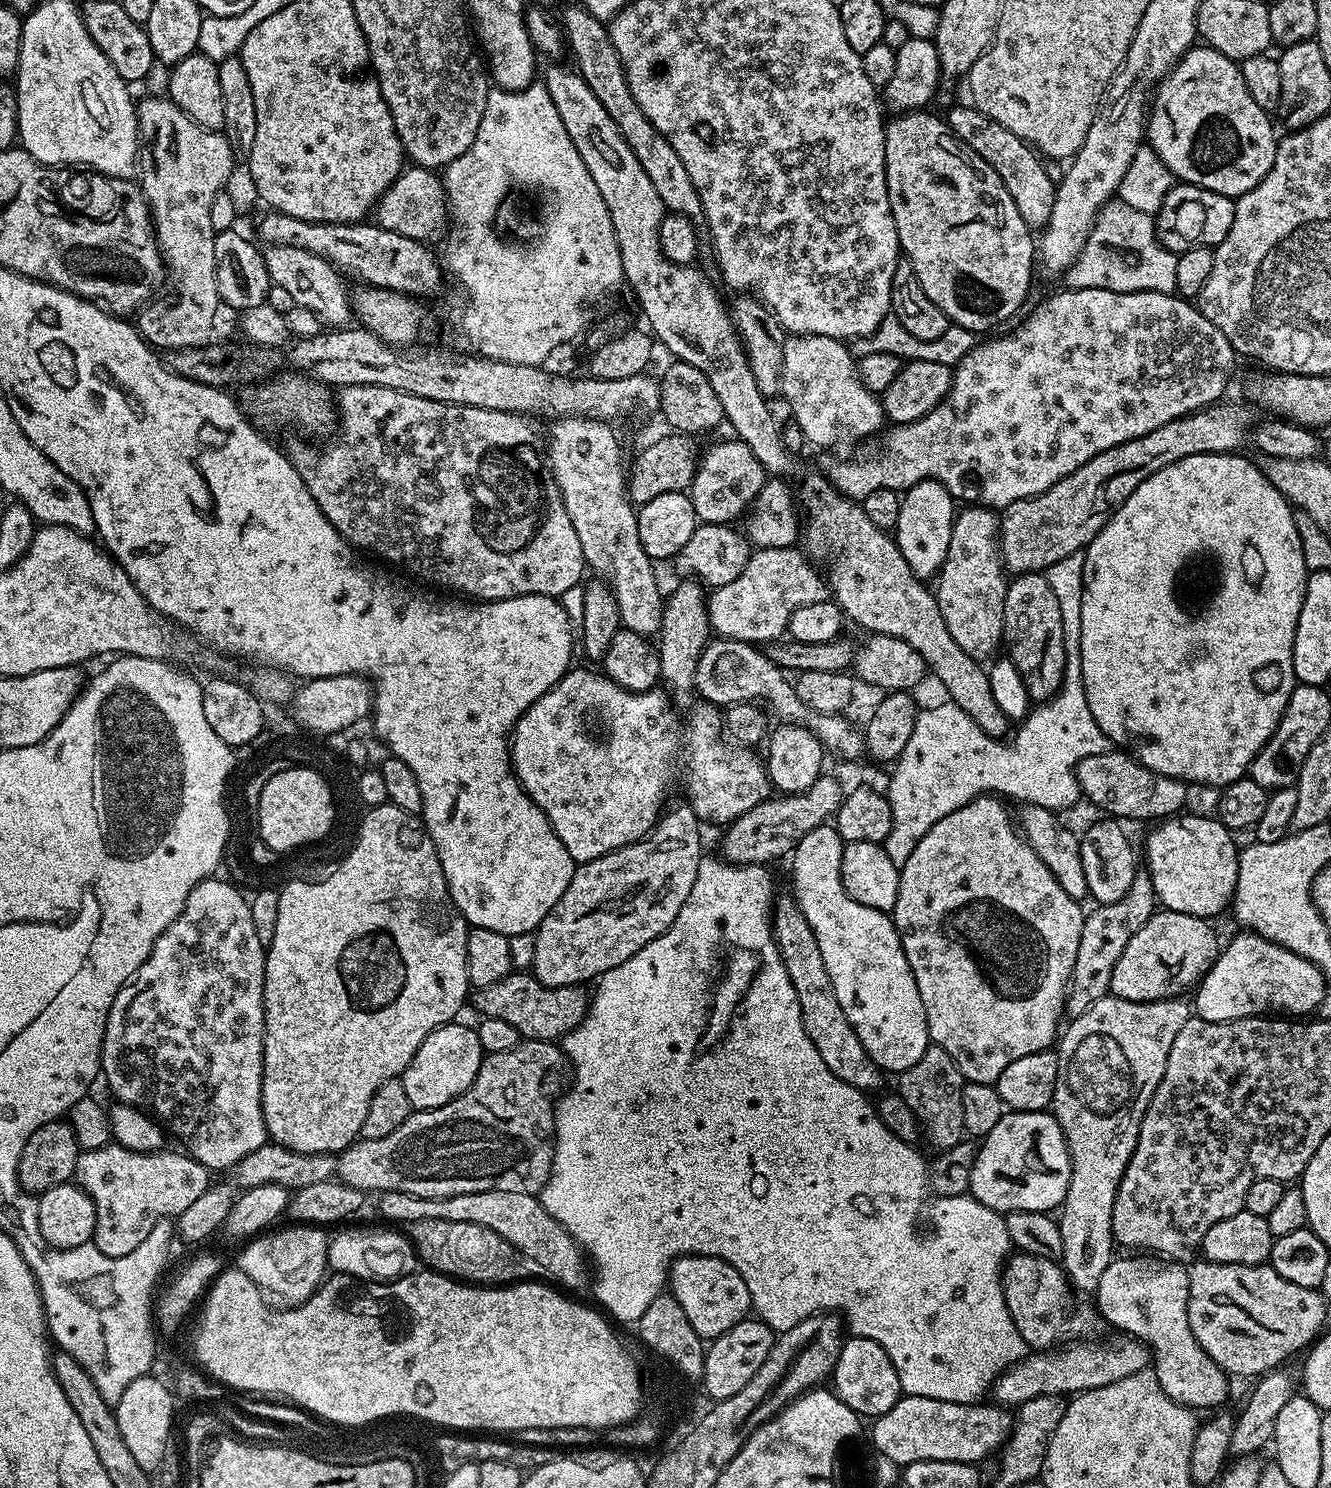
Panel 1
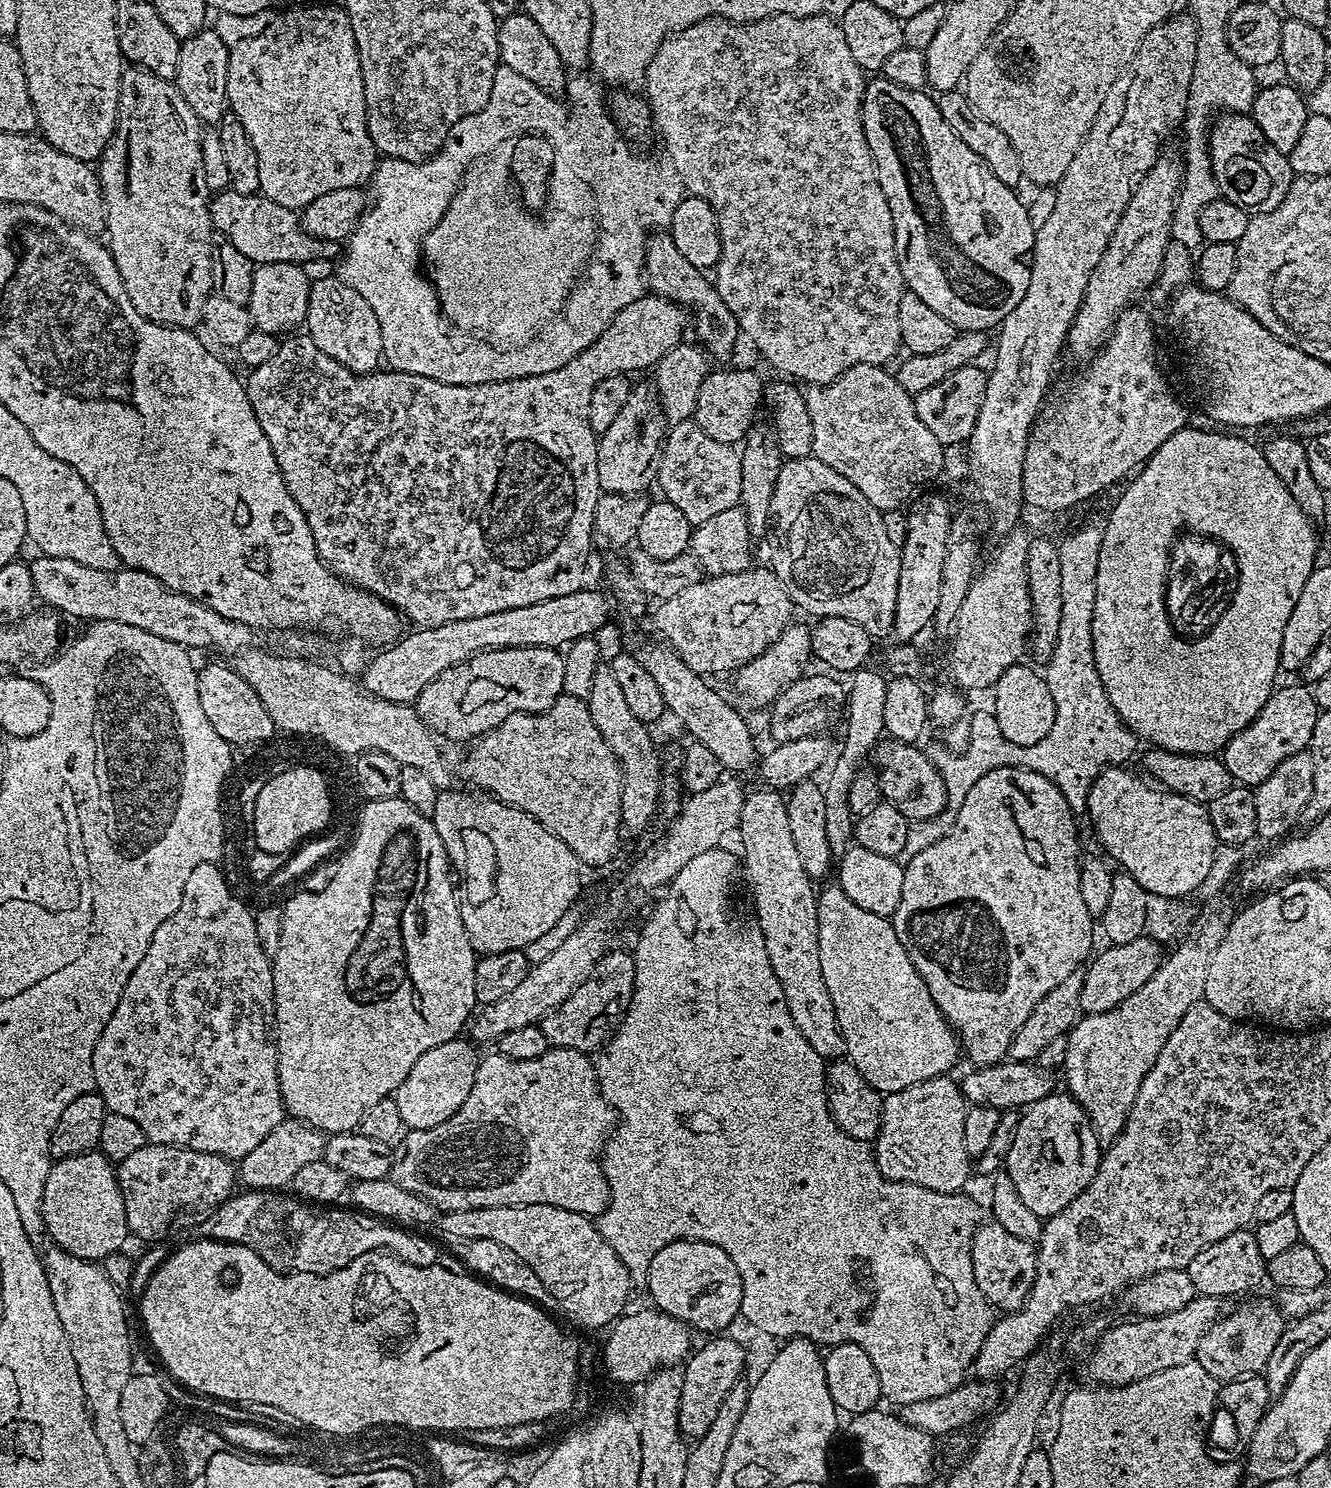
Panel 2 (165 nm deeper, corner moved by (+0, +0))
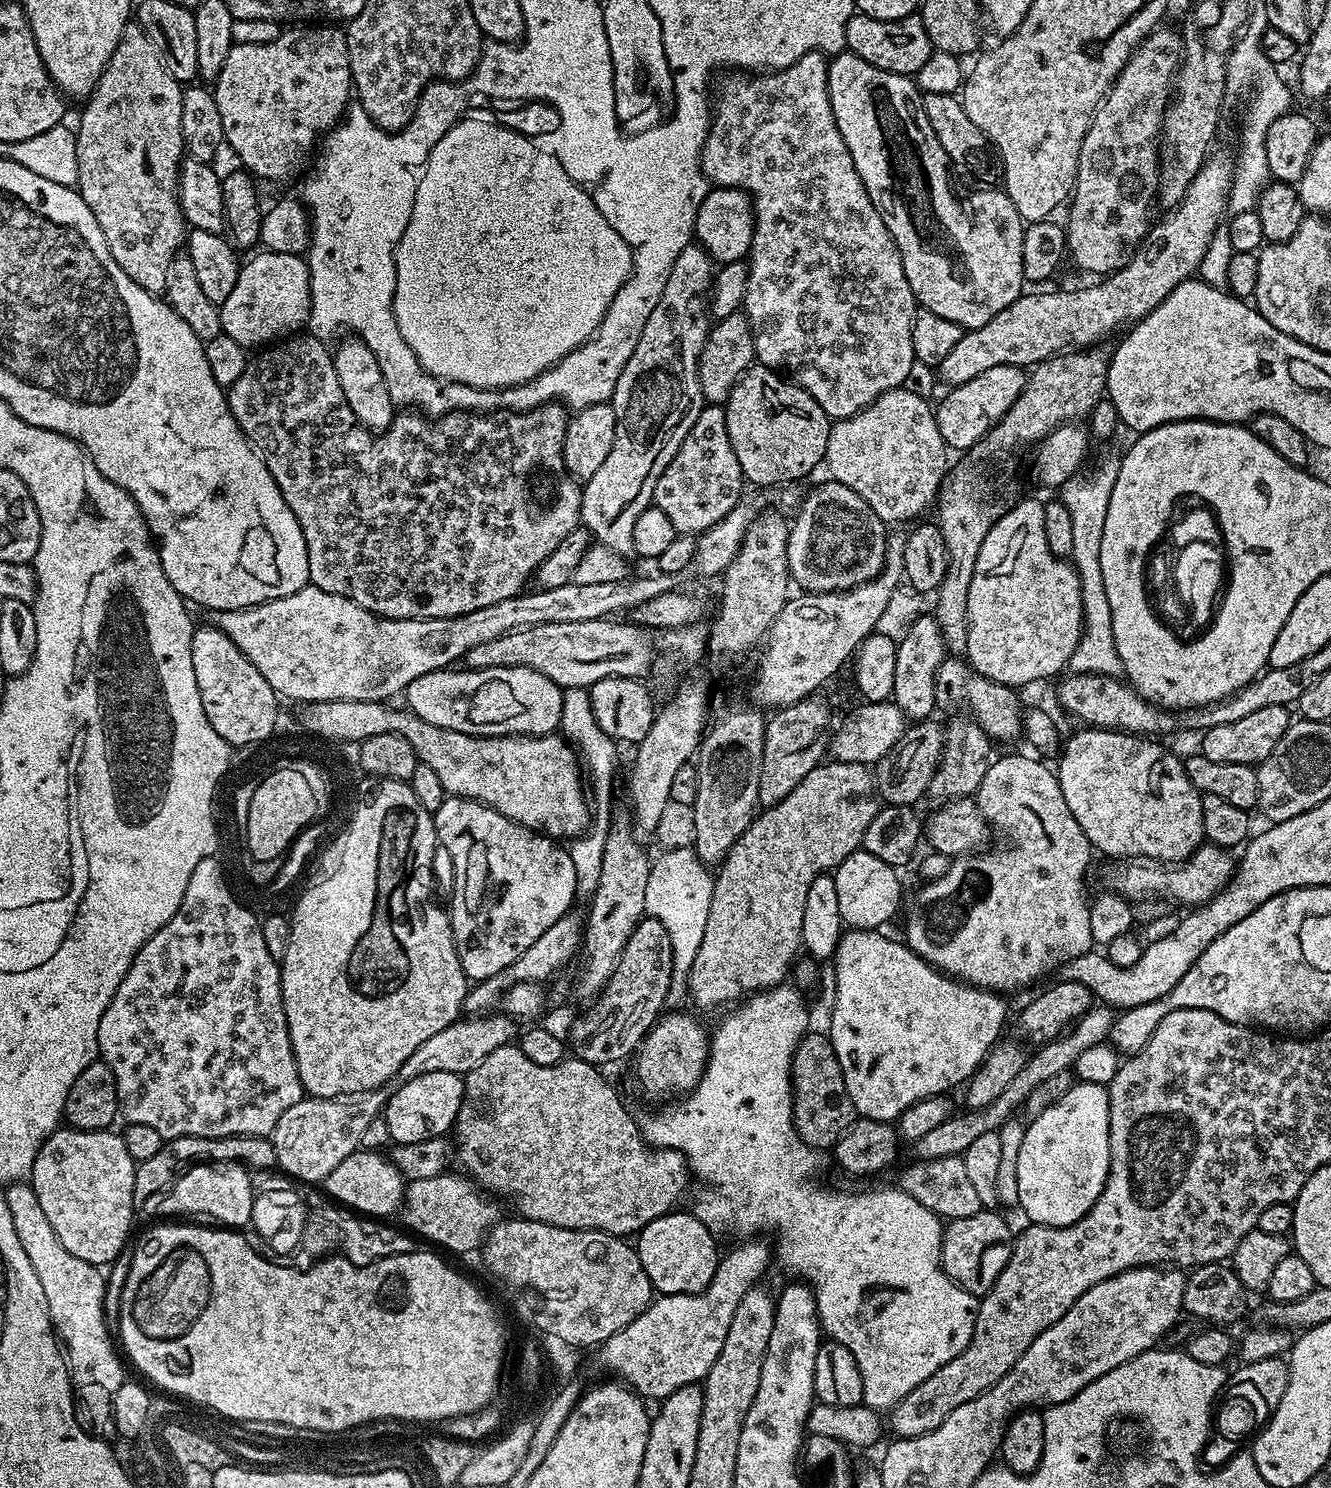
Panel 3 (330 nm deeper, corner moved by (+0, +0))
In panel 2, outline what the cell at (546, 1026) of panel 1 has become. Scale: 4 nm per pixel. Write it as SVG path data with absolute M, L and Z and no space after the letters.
M613 950L605 954L590 970L588 977L553 1012L546 1014L539 1026L542 1034L546 1034L549 1045L553 1048L569 1048L589 1054L595 1053L600 1045L616 1031L624 1018L624 1011L630 1006L634 994L634 974L636 973L636 957L631 951Z

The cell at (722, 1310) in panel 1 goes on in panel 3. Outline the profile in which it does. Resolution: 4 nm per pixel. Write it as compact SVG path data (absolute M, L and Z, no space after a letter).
M673 1210L646 1225L635 1237L634 1247L650 1278L653 1289L661 1296L701 1292L714 1278L721 1253L716 1252L717 1237L691 1211Z

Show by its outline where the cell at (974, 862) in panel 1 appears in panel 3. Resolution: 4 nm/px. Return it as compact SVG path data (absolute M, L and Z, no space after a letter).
M1028 756L993 759L974 797L976 808L988 821L991 831L1004 836L1008 848L989 847L953 859L942 878L923 885L925 888L917 894L904 928L908 947L926 963L988 992L1009 994L1015 988L1024 988L1094 948L1088 909L1090 896L1084 893L1084 875L1092 864L1094 849L1082 826L1078 826L1078 818L1070 814L1066 798L1062 798L1059 775L1053 769L1051 772L1043 759L1033 759Z

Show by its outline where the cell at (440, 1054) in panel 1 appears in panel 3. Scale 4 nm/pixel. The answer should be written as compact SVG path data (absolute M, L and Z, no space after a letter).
M435 1072L410 1078L399 1085L401 1088L389 1095L388 1103L382 1113L386 1126L390 1130L393 1145L410 1142L426 1142L435 1136L442 1136L453 1131L460 1103L466 1095L465 1077L458 1074Z

